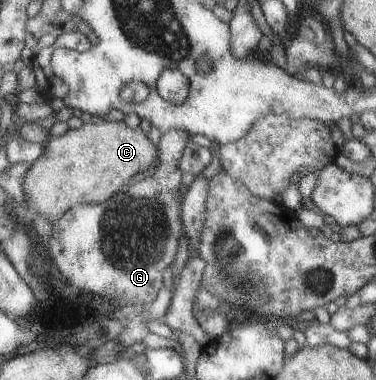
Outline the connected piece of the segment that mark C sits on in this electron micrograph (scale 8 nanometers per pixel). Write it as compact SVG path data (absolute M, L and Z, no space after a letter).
M107 118L85 123L78 129L69 129L62 136L51 136L45 146L44 153L34 162L24 178L24 193L28 195L29 214L34 213L45 217L53 224L80 204L97 204L110 199L122 189L122 185L131 183L148 174L158 163L159 147L154 145L148 133L138 126L132 129L126 121L108 121Z

